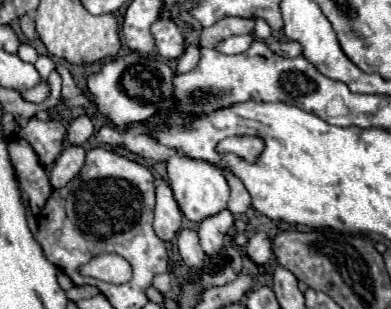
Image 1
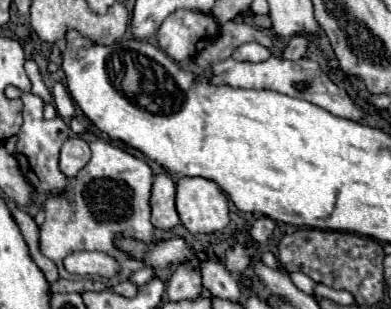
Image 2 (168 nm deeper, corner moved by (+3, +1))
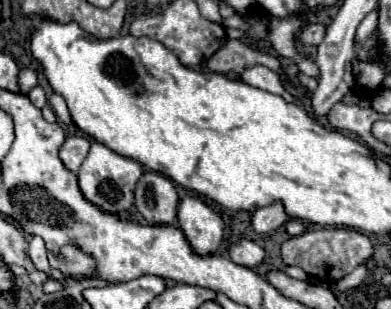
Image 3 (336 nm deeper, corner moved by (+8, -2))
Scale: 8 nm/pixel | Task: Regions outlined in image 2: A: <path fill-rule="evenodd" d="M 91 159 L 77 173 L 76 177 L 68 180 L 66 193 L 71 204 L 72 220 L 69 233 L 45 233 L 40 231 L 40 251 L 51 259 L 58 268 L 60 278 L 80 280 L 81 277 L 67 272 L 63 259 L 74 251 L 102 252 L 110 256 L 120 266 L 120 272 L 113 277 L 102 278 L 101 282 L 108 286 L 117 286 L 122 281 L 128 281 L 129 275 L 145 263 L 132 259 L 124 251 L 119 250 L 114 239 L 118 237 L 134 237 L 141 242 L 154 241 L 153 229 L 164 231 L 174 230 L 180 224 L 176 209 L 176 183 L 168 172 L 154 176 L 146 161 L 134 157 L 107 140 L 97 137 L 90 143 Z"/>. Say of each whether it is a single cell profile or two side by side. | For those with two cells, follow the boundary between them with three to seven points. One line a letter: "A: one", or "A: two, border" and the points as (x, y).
A: two, border (154, 176), (149, 198), (149, 220), (154, 226)

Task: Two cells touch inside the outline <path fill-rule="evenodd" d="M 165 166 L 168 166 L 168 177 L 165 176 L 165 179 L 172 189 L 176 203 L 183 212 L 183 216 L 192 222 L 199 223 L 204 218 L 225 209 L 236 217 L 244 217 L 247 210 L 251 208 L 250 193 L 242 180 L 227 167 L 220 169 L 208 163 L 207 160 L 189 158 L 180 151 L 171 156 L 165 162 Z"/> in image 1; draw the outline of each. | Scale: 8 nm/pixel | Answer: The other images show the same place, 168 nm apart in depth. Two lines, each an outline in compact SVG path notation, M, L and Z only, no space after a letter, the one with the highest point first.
M180 151L171 156L165 166L168 166L168 177L165 176L165 179L185 218L199 223L204 218L227 209L230 187L220 167L208 163L207 160L189 158Z
M223 167L222 173L224 173L224 178L226 178L230 187L227 209L236 217L244 217L252 205L250 193L246 190L242 180L230 169Z

